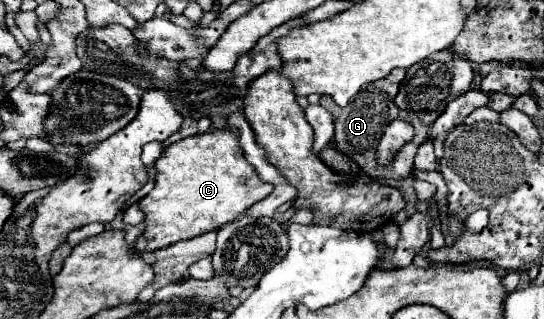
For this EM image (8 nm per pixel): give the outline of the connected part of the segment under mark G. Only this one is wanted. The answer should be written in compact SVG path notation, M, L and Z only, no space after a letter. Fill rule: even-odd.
M393 70L389 76L381 78L381 80L375 80L371 84L367 84L359 94L355 94L349 104L345 108L337 106L331 96L321 96L321 106L325 110L329 110L333 114L333 122L335 122L335 136L333 136L333 148L345 156L349 156L351 160L355 160L361 168L361 172L365 176L369 176L371 180L387 180L387 178L393 178L393 180L403 180L407 176L411 176L411 170L413 170L413 158L415 158L415 148L421 144L423 138L429 136L427 132L427 126L419 122L419 118L411 116L409 112L401 112L391 98L395 98L397 90L399 90L399 84L405 76L405 70ZM395 118L403 118L407 122L411 122L415 126L415 136L411 142L407 142L393 158L391 164L387 166L381 166L375 158L375 150L377 150L377 144L383 136L383 126Z

